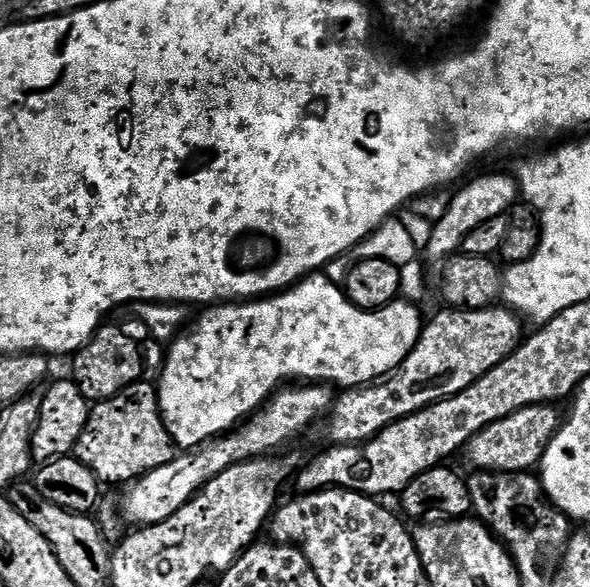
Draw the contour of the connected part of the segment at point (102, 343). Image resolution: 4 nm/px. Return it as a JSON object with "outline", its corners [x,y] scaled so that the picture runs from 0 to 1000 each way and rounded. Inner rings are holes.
{"outline":[[[190,549],[166,559],[164,567],[144,584],[137,598],[122,608],[124,635],[120,646],[134,658],[146,681],[163,685],[180,681],[207,668],[215,658],[234,652],[246,634],[264,635],[276,618],[276,593],[271,584],[253,583],[246,593],[246,613],[239,608],[239,593],[225,572],[217,572]]]}

